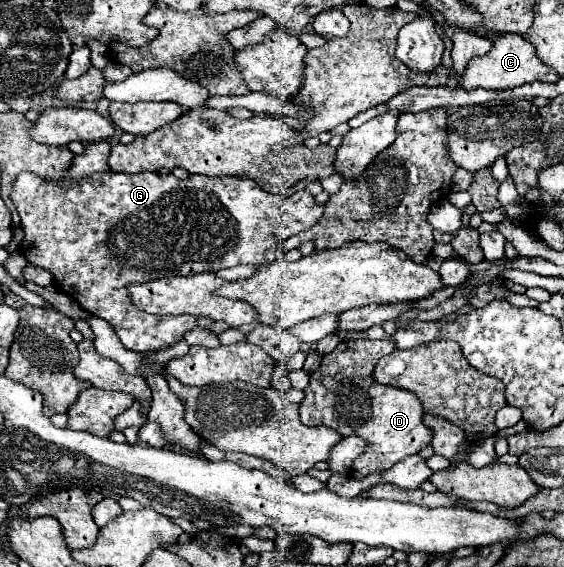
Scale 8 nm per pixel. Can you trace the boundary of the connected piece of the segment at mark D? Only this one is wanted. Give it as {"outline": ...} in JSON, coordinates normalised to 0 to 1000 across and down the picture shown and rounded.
{"outline":[[[613,600],[596,617],[571,628],[567,646],[550,656],[550,677],[532,709],[532,737],[539,751],[582,751],[606,769],[638,769],[649,776],[649,794],[624,818],[624,840],[642,847],[652,836],[681,832],[706,811],[741,801],[762,783],[762,755],[748,748],[748,713],[723,688],[667,677],[660,653],[677,631],[677,621],[695,621],[688,600]]]}

